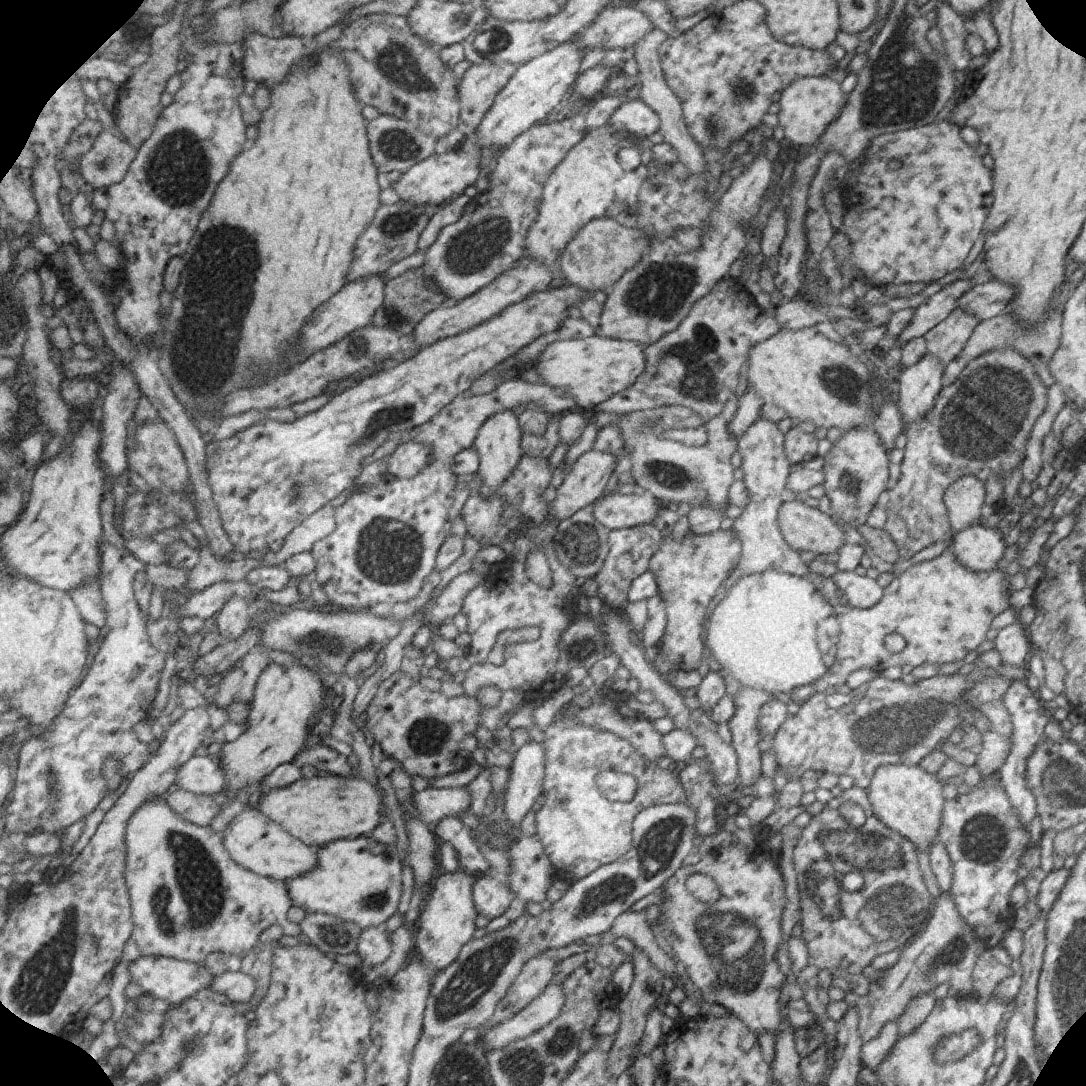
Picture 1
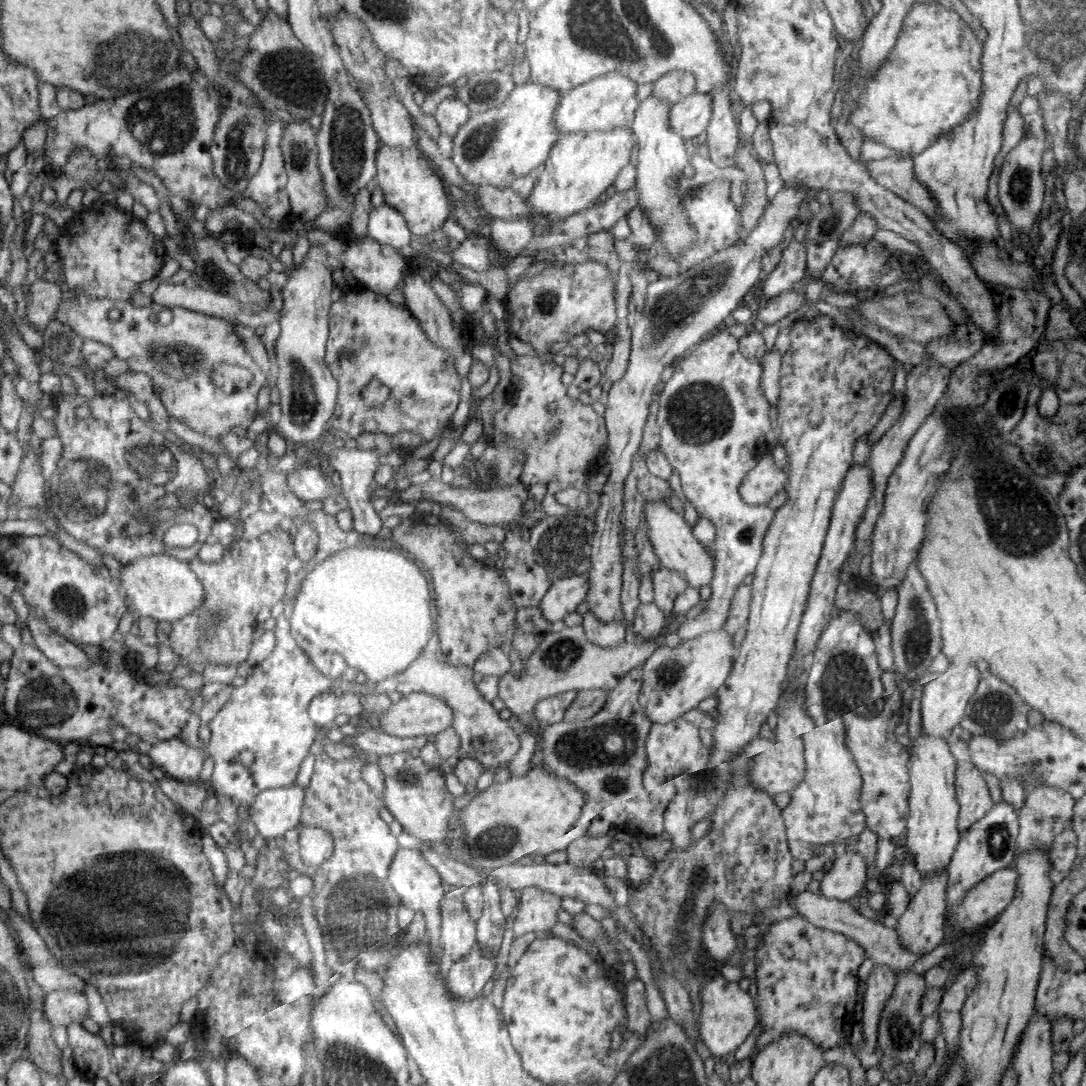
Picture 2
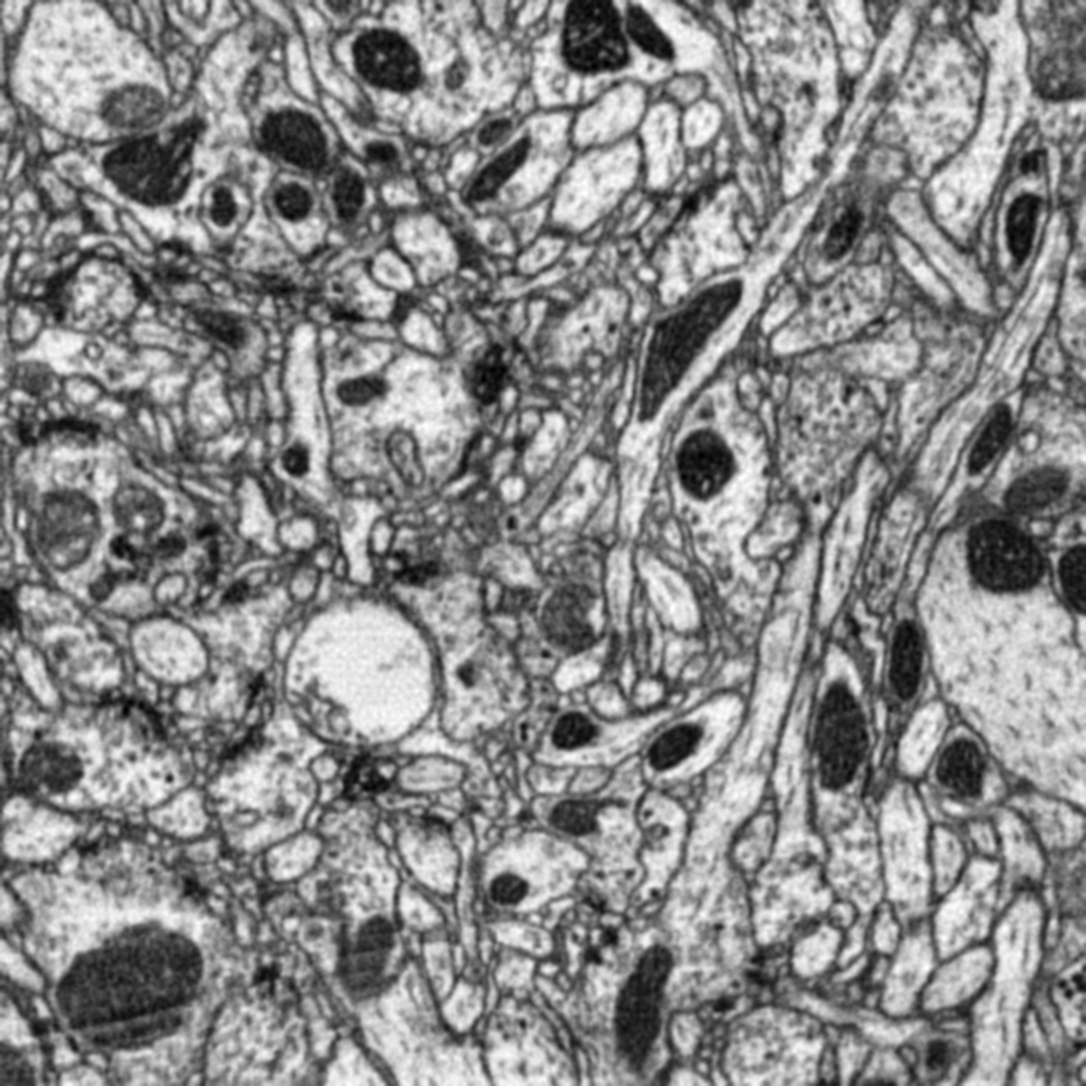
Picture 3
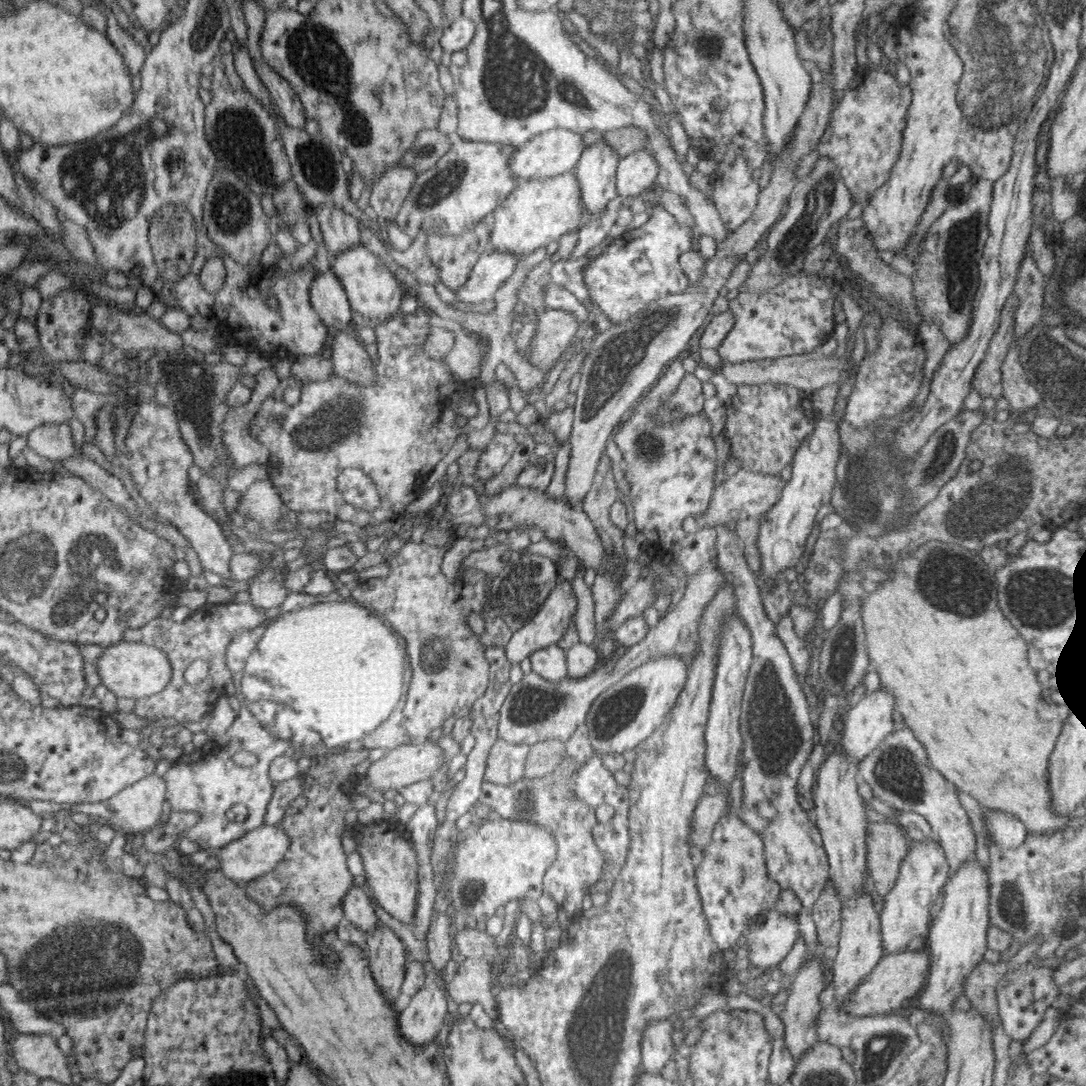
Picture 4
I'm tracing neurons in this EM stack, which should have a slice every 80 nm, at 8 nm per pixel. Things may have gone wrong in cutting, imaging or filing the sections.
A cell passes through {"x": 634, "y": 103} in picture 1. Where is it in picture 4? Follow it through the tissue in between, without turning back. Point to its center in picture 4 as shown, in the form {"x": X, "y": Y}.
{"x": 769, "y": 943}

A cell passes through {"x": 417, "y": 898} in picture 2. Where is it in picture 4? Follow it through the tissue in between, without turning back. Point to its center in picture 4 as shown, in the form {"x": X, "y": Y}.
{"x": 357, "y": 908}

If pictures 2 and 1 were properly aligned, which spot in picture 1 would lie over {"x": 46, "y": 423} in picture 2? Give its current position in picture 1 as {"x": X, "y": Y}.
{"x": 875, "y": 990}

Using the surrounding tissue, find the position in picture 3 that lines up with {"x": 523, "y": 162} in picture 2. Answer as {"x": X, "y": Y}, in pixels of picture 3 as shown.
{"x": 529, "y": 199}

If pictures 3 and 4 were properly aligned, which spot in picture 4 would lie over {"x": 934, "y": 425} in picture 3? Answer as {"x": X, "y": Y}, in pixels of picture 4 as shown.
{"x": 883, "y": 440}

